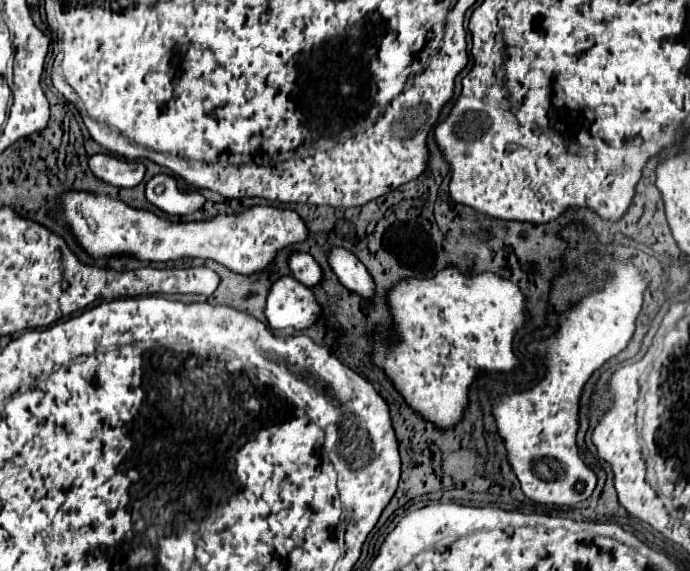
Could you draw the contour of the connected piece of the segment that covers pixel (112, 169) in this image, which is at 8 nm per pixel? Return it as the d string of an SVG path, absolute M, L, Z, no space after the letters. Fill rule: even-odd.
M97 153L89 159L89 167L91 171L115 185L115 187L135 187L137 183L141 183L143 175L145 175L145 165L139 161L127 161L121 157L115 157L111 153Z

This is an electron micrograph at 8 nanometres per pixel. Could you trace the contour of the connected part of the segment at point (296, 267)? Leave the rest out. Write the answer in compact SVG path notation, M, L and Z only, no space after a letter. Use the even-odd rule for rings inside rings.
M293 253L289 259L289 267L293 271L293 277L297 281L301 281L307 287L315 287L321 283L321 267L317 265L317 261L307 255L307 253Z

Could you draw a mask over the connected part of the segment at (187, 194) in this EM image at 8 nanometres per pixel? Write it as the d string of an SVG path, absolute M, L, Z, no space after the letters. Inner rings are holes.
M159 173L147 181L145 195L167 215L191 215L205 203L205 197L199 191L181 189L179 181L165 173Z

